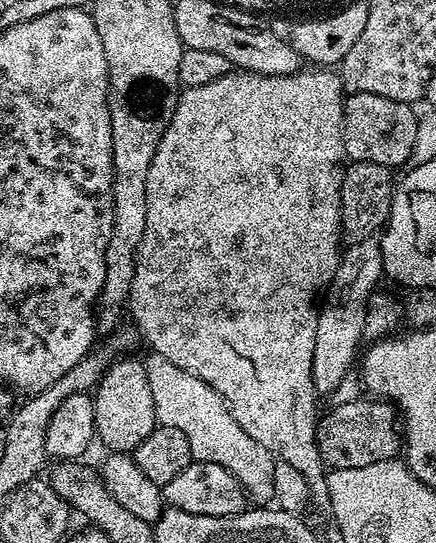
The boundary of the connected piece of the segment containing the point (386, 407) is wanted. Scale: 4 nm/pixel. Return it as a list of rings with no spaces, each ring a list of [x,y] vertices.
[[[360,397],[349,403],[333,405],[330,410],[318,418],[316,433],[320,457],[328,468],[367,467],[371,463],[394,460],[400,454],[402,434],[392,402]]]

